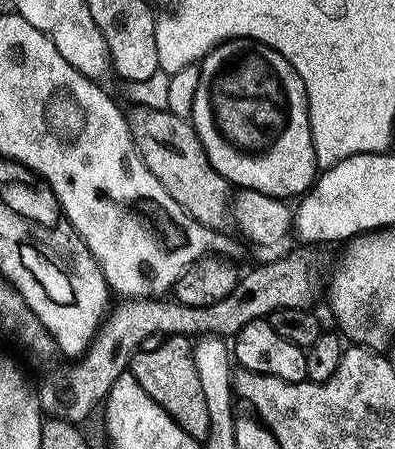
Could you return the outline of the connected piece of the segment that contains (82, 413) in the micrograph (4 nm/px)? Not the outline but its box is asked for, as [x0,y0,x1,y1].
[37,245,325,425]

